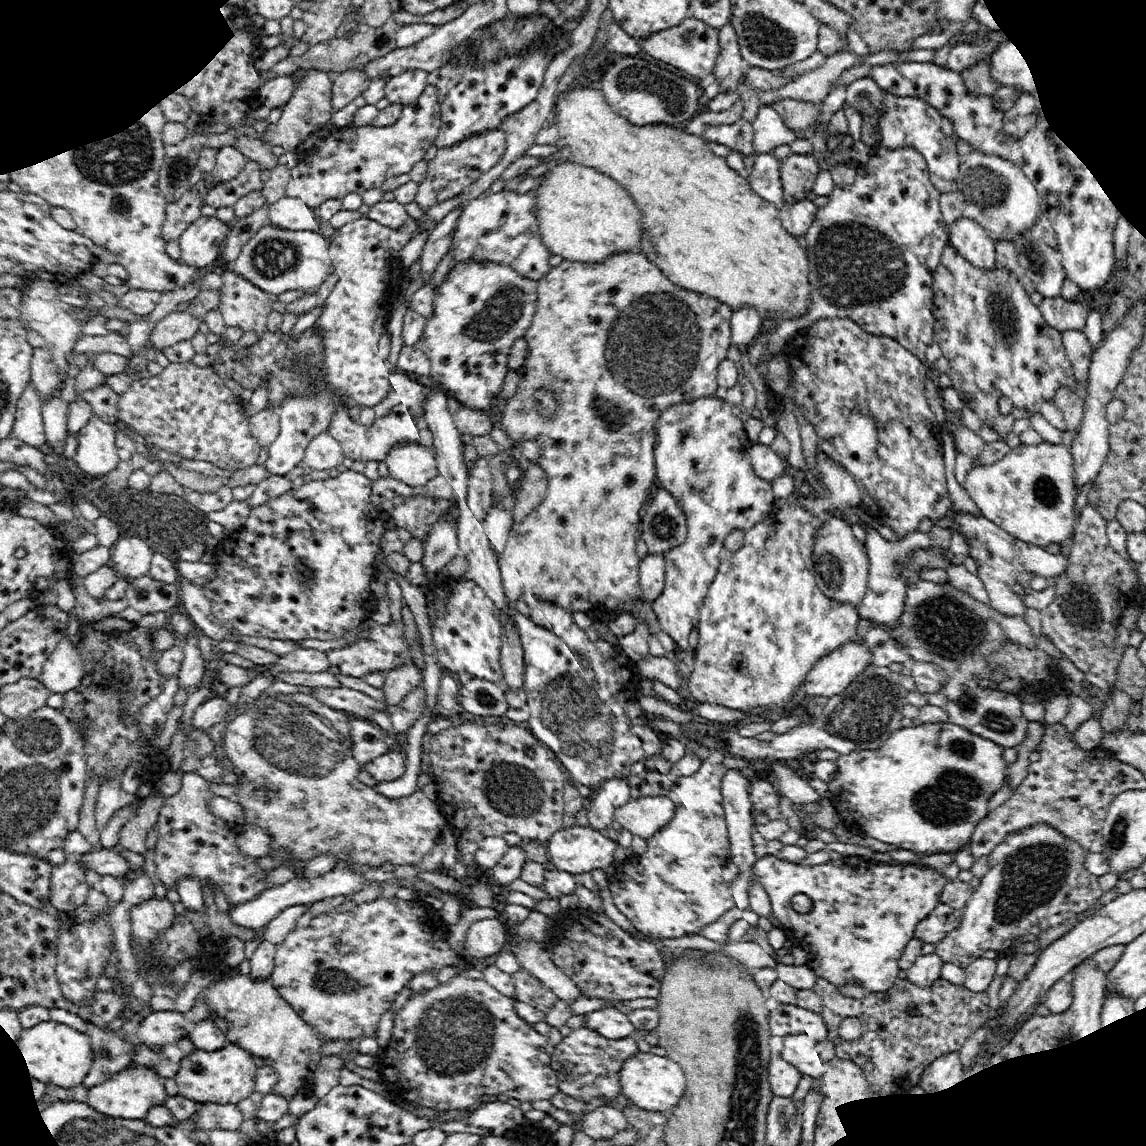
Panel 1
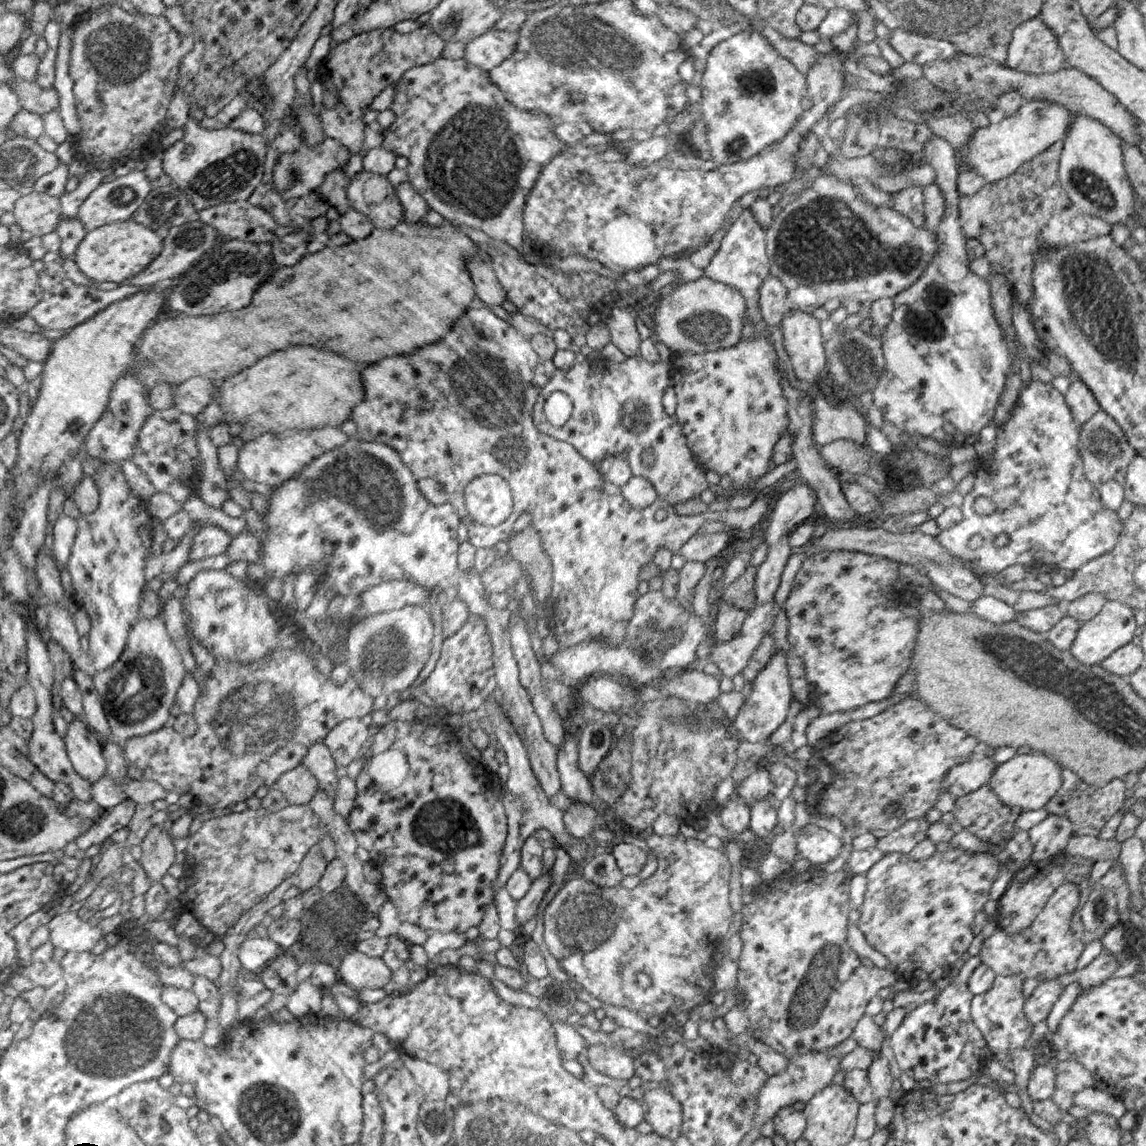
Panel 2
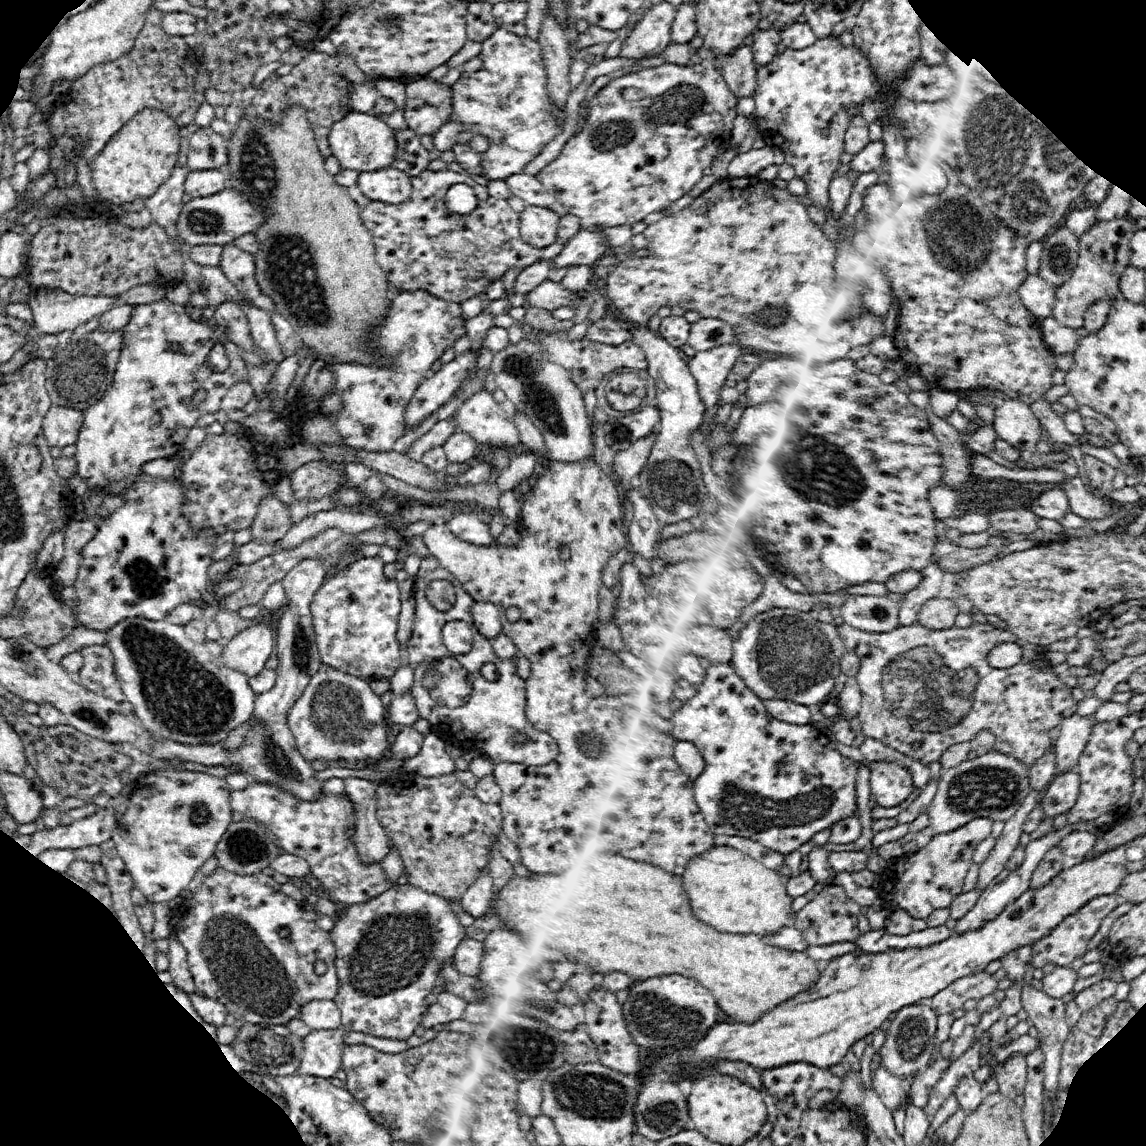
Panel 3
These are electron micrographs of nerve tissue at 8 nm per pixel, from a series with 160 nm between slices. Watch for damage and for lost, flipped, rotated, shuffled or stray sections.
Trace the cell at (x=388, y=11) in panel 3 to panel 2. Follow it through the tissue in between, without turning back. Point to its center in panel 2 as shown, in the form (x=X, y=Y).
(x=1032, y=885)

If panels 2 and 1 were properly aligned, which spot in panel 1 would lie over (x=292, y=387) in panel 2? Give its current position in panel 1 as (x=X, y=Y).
(x=569, y=202)

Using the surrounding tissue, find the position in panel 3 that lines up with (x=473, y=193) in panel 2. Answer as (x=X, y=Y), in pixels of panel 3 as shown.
(x=420, y=926)

